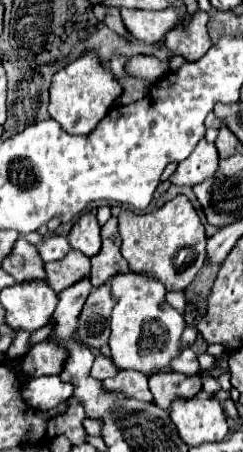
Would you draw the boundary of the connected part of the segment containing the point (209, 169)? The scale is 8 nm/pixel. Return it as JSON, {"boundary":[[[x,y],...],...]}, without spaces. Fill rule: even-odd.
{"boundary":[[[203,138],[193,150],[193,154],[187,160],[179,162],[177,170],[171,174],[169,180],[175,186],[185,186],[185,184],[193,186],[203,182],[205,178],[211,178],[217,170],[217,164],[219,164],[219,154],[215,144]]]}

